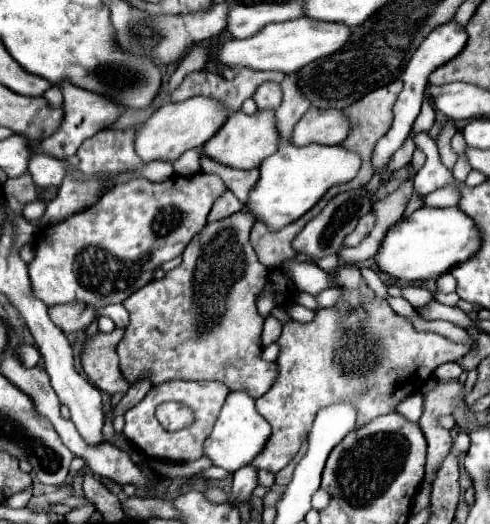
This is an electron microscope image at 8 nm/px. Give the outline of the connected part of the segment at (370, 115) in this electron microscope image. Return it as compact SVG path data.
M402 80L390 82L388 86L378 88L378 90L370 92L370 94L366 94L362 100L354 102L350 108L344 110L346 116L350 118L350 122L352 122L352 132L350 132L350 136L342 142L342 146L348 148L348 150L352 150L352 152L356 152L356 154L360 154L360 156L362 156L362 162L364 162L364 156L366 156L366 162L364 162L364 170L360 168L358 176L356 176L350 184L344 184L344 186L336 186L336 188L332 188L332 190L336 190L336 194L338 194L338 192L348 192L348 190L360 188L360 186L368 184L368 180L372 178L372 172L374 172L374 170L372 170L372 162L370 162L370 158L372 158L374 144L378 142L378 126L380 126L380 138L382 138L382 136L390 130L390 124L392 124L392 118L394 118L394 114L392 114L392 106L394 106L394 102L396 102L400 90L402 90Z

